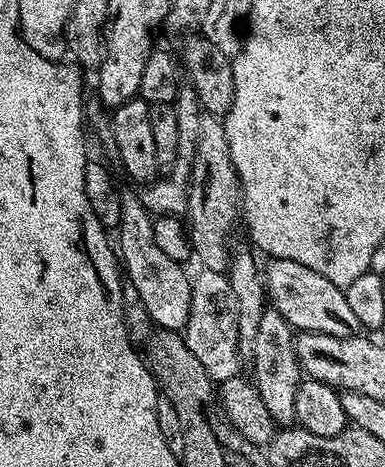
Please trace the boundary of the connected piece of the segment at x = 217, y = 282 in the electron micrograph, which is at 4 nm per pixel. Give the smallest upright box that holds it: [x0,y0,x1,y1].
[181,270,240,383]

